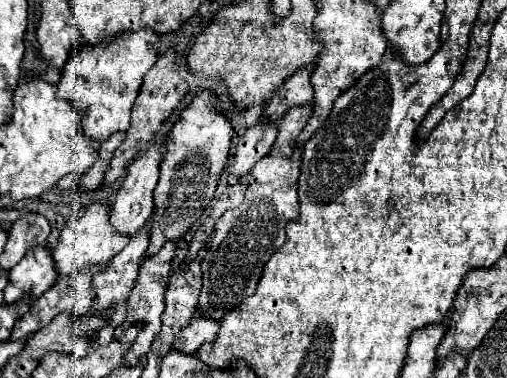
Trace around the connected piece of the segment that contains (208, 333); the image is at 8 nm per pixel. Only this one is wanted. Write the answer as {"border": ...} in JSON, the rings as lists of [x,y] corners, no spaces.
{"border":[[[195,313],[189,325],[175,335],[173,347],[185,353],[195,353],[203,343],[213,341],[217,333],[219,333],[219,321],[209,321],[209,317],[197,317]]]}

